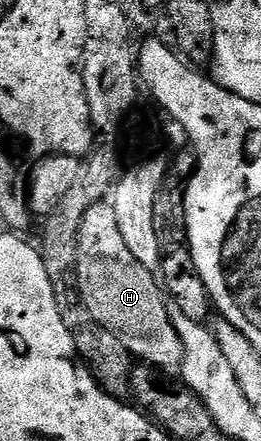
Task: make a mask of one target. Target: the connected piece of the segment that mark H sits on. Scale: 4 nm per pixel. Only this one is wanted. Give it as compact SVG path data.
M104 201L93 205L81 221L75 273L79 298L83 306L87 308L87 312L112 337L119 340L120 345L132 357L156 369L171 369L167 367L175 369L180 366L183 360L183 345L173 327L173 321L170 320L168 296L153 272L145 269L145 266L141 265L132 253L129 253L129 248L125 245L124 238L121 237L120 226L117 225L117 213L114 212L110 202Z

